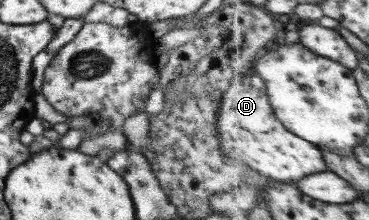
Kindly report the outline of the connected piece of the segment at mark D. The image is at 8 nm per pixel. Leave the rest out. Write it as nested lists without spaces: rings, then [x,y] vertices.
[[[259,74],[245,77],[242,82],[235,79],[220,95],[216,130],[220,146],[228,158],[242,158],[252,168],[258,168],[260,174],[280,182],[298,182],[310,174],[324,172],[324,168],[328,170],[324,162],[324,150],[317,144],[292,134],[276,118],[266,81]]]

